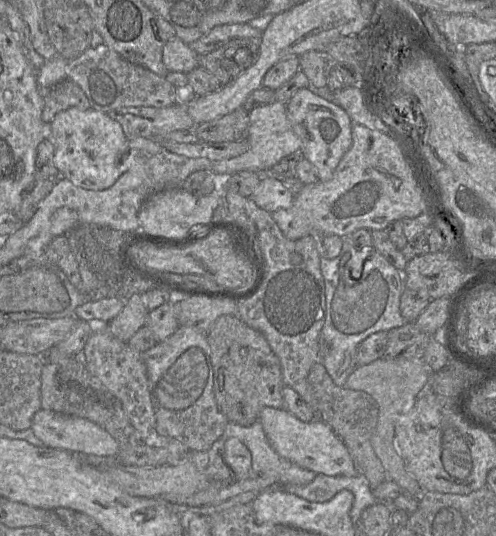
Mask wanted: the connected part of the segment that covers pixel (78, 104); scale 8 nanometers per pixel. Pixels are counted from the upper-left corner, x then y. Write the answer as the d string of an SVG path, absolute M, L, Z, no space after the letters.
M65 79L53 87L43 90L44 107L42 120L49 124L55 115L71 107L80 110L90 108L89 101L82 89L73 81Z

